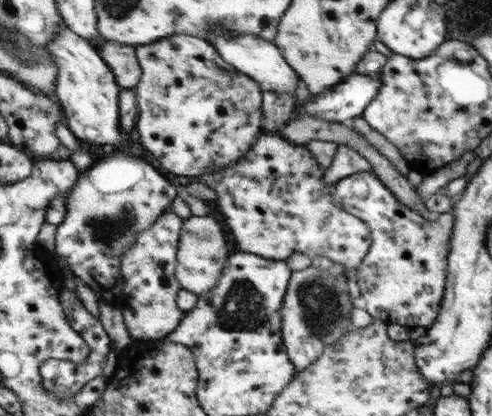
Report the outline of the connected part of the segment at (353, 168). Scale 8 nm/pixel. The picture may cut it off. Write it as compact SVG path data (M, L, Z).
M336 144L335 153L326 169L323 181L330 187L347 176L369 172L375 174L371 164L357 151L351 149L349 145Z

